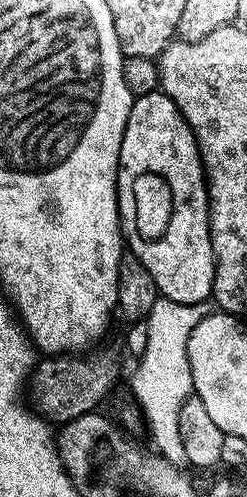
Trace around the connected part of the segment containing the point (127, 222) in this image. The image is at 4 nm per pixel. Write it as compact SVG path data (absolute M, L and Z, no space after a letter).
M162 89L149 92L149 96L141 96L135 98L131 103L131 111L129 112L129 120L125 124L125 132L123 133L123 139L121 140L121 152L119 153L119 171L115 177L115 191L117 192L117 204L119 205L119 228L123 232L125 239L125 246L130 253L137 256L137 260L141 260L141 264L145 264L145 268L149 268L149 276L153 276L153 280L157 284L160 295L169 300L173 300L177 304L197 304L198 302L206 302L212 297L211 289L213 288L213 276L215 275L215 257L213 256L213 244L211 243L211 229L209 228L209 212L211 211L211 201L207 195L207 176L203 173L203 161L199 155L199 145L195 143L195 137L193 132L189 128L189 124L181 116L181 112L177 108L177 104L173 104L173 100L169 100L169 96L164 94Z

